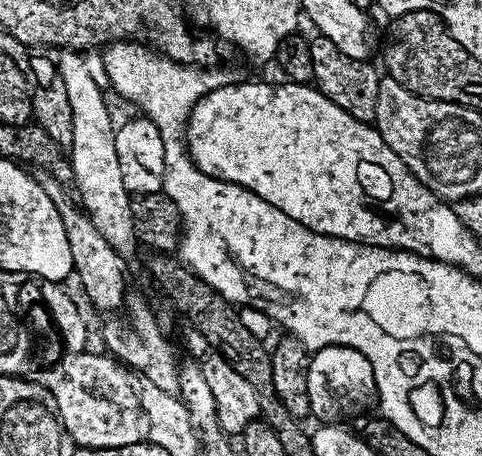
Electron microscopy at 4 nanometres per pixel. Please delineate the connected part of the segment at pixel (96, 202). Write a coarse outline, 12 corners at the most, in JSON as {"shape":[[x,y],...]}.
{"shape":[[83,57],[55,58],[74,118],[80,205],[122,256],[139,250],[115,121]]}

